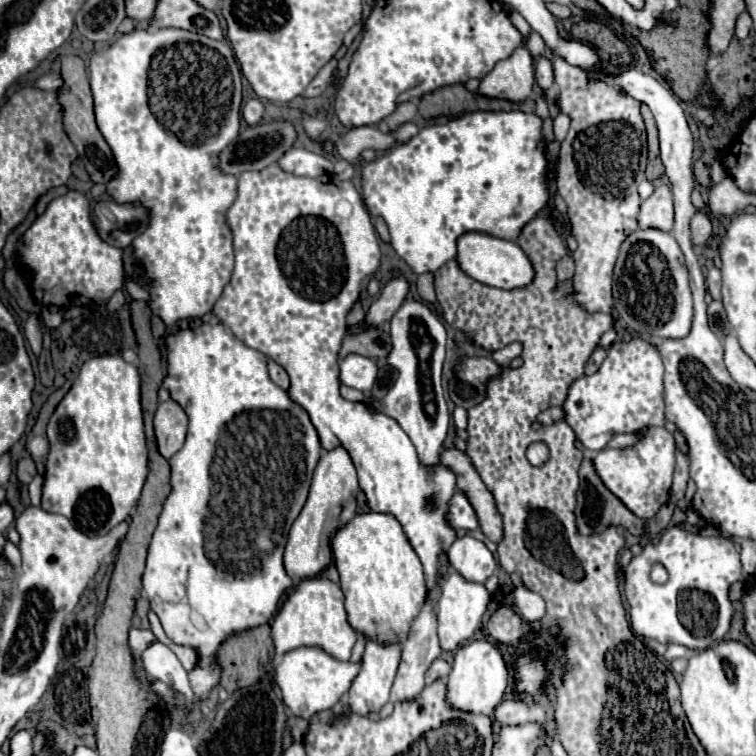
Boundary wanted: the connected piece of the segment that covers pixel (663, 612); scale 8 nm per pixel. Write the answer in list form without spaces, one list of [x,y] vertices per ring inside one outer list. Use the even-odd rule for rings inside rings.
[[[671,527],[663,533],[659,543],[643,545],[643,551],[631,559],[625,571],[625,599],[631,631],[637,637],[649,637],[665,645],[677,643],[693,651],[709,649],[729,631],[733,605],[727,591],[737,579],[743,579],[743,567],[729,539],[701,537]],[[655,563],[661,563],[669,573],[663,585],[653,583],[649,577]]]

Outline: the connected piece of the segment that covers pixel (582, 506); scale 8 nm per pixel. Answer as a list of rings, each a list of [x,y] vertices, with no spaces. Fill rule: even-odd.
[[[589,459],[583,461],[581,469],[579,469],[579,481],[581,481],[581,489],[577,493],[577,509],[575,509],[575,517],[577,517],[577,531],[581,535],[595,535],[595,533],[603,533],[607,527],[615,525],[615,527],[623,527],[627,529],[631,535],[653,535],[663,531],[673,515],[673,503],[667,503],[659,509],[659,513],[653,519],[639,519],[637,515],[633,515],[599,479],[599,475],[593,469],[593,463]]]

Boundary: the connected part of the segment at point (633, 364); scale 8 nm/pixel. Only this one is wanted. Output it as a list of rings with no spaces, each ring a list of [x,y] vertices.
[[[633,337],[627,343],[615,341],[609,347],[605,361],[593,375],[583,375],[571,383],[567,399],[561,405],[561,409],[565,413],[565,423],[575,431],[575,437],[579,439],[579,443],[591,451],[605,449],[613,435],[637,433],[641,429],[657,427],[657,425],[663,427],[665,415],[663,415],[663,361],[661,361],[661,355],[657,353],[657,349],[651,343],[647,343],[639,337]]]

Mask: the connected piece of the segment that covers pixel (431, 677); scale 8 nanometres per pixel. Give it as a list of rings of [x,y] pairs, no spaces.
[[[437,659],[437,661],[433,661],[433,665],[429,667],[427,677],[425,677],[425,683],[431,685],[435,679],[445,679],[445,677],[449,675],[449,671],[451,671],[451,665],[449,665],[445,659]]]

